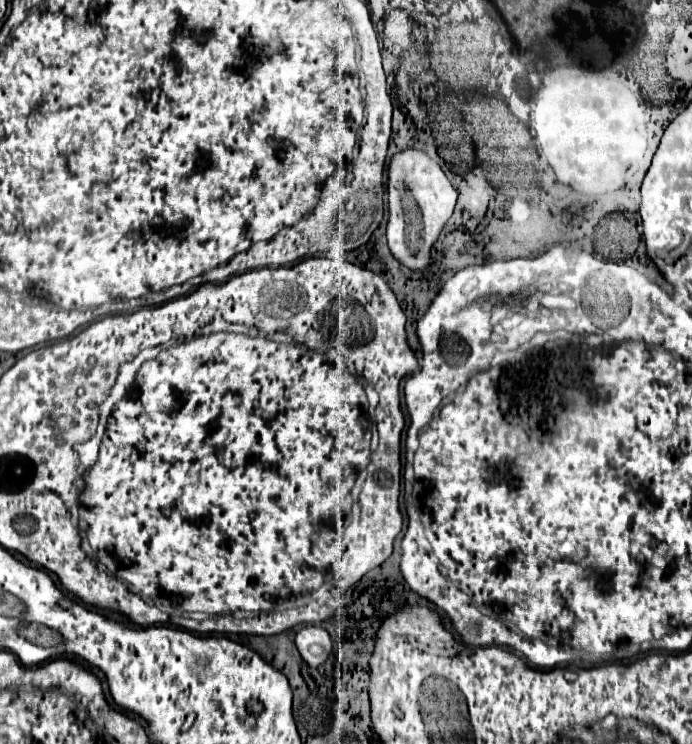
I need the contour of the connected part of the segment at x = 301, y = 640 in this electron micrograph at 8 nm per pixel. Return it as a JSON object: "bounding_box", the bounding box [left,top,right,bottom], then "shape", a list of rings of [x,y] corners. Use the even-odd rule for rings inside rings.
{"bounding_box":[296,626,332,666],"shape":[[[304,626],[296,632],[296,646],[304,662],[310,666],[320,666],[332,654],[332,638],[322,626]],[[312,646],[320,646],[322,654],[314,654]]]}

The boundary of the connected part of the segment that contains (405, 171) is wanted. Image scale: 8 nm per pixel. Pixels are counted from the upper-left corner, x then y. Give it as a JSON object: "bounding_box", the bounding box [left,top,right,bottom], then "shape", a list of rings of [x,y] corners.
{"bounding_box":[386,150,458,270],"shape":[[[402,150],[388,164],[388,208],[390,220],[386,228],[392,254],[408,268],[422,270],[430,262],[430,248],[436,242],[442,226],[452,216],[458,192],[442,172],[440,164],[422,150]]]}

